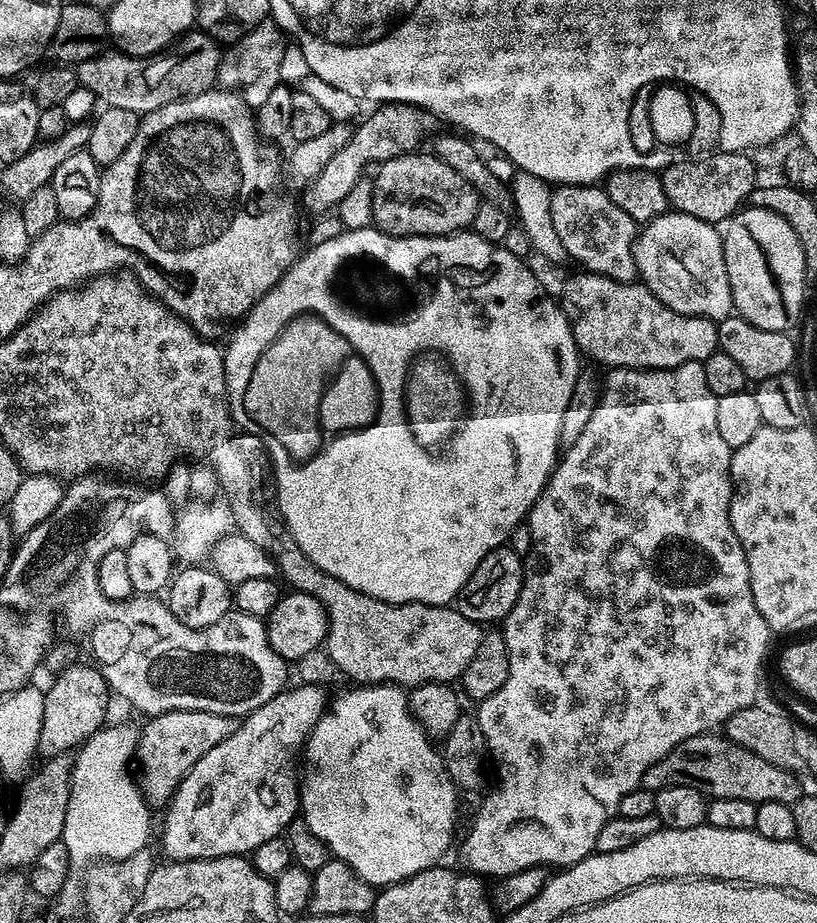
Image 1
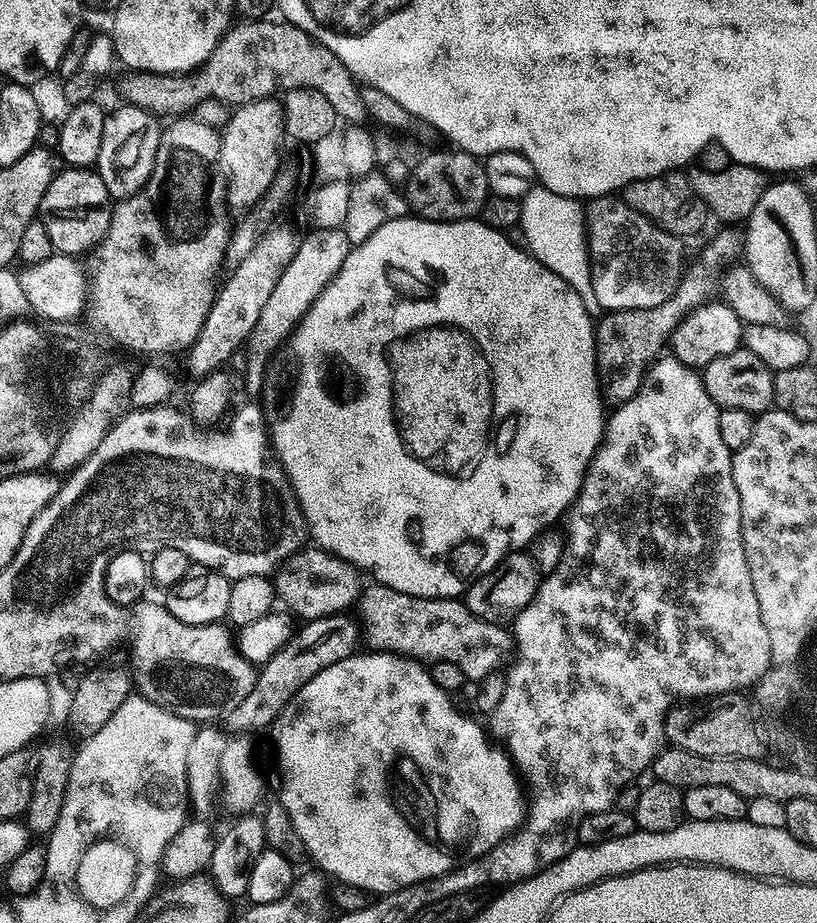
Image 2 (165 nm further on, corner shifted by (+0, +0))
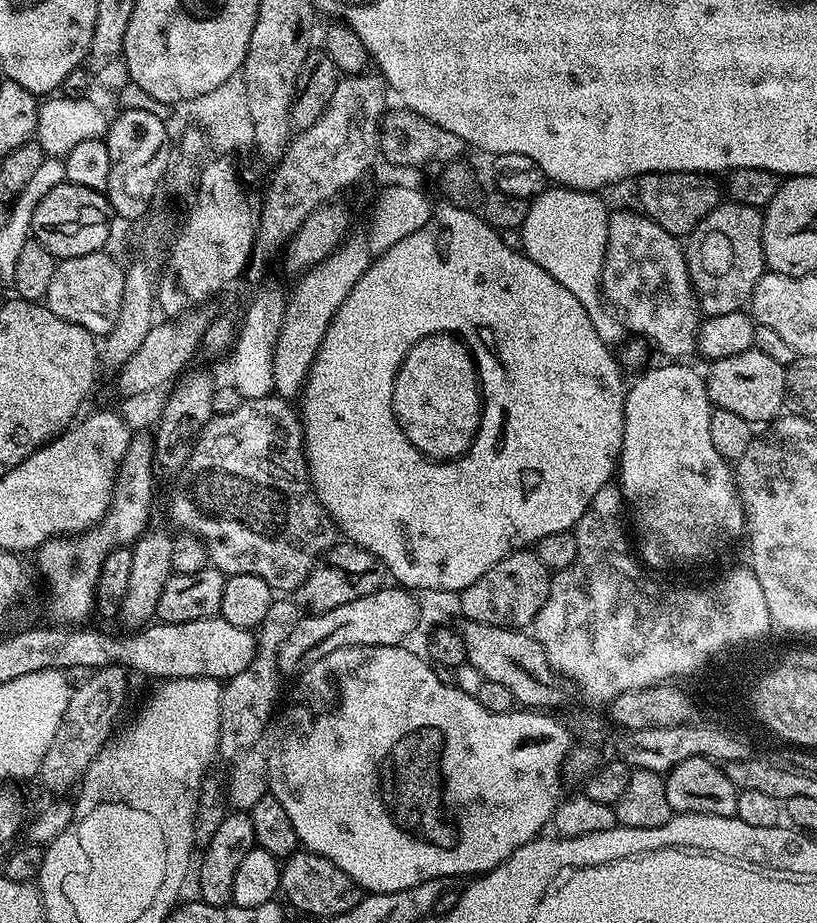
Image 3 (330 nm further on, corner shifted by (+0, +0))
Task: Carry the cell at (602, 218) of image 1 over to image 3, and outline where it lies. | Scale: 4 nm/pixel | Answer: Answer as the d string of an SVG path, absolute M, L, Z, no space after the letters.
M613 211L608 217L608 241L600 275L601 293L607 307L619 317L627 331L629 328L649 345L652 343L654 347L661 348L668 355L665 357L688 358L684 356L696 352L696 333L700 330L702 313L689 280L685 245L677 237L662 230L662 226L636 212Z

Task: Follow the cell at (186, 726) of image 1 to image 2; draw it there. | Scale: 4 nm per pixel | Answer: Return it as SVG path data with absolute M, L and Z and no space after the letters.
M351 615L323 616L317 620L307 621L304 629L297 631L274 658L265 662L256 673L256 685L242 698L237 708L227 713L228 724L236 732L252 732L255 728L275 725L279 721L284 708L291 700L296 699L298 690L314 678L326 666L334 666L334 662L342 662L342 658L353 655L357 651L358 624Z

